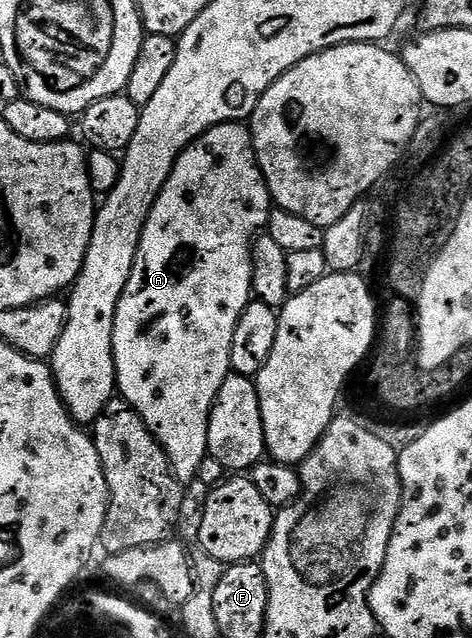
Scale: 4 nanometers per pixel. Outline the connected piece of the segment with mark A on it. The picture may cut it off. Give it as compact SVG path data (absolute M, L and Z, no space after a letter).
M243 122L223 123L210 128L205 135L200 135L189 147L176 158L174 169L166 181L166 185L158 193L154 205L150 209L150 217L142 229L142 241L138 245L138 257L134 261L134 269L130 269L130 281L126 281L126 289L116 306L114 317L114 365L116 366L116 385L119 398L128 403L142 417L142 421L150 429L150 433L168 454L168 463L172 472L181 484L195 480L200 473L200 466L208 454L208 422L214 401L218 397L218 389L222 389L222 381L232 371L230 353L234 341L234 329L238 329L238 321L242 313L253 302L252 293L252 245L257 235L267 228L268 214L274 209L272 196L256 160L256 150L252 144L251 130Z

